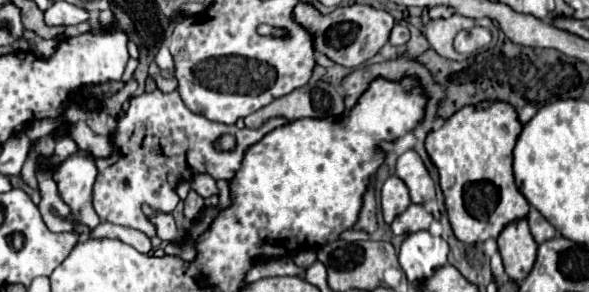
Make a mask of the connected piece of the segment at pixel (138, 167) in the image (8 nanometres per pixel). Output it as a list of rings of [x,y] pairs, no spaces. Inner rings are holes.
[[[154,89],[152,93],[144,91],[142,95],[130,99],[124,115],[116,117],[112,153],[108,157],[94,157],[98,177],[92,189],[92,205],[102,221],[126,225],[146,233],[148,237],[156,237],[156,225],[142,213],[142,203],[148,203],[154,211],[170,215],[180,203],[180,197],[176,193],[176,185],[180,181],[190,181],[200,173],[208,173],[216,181],[234,179],[244,159],[244,151],[248,151],[252,143],[258,143],[264,135],[268,135],[268,131],[274,131],[276,127],[288,123],[292,121],[274,117],[268,119],[260,129],[238,129],[236,125],[216,123],[204,119],[204,115],[192,113],[180,99],[178,89],[174,89],[172,93],[162,93],[160,89]],[[224,133],[232,133],[236,137],[236,151],[214,151],[214,141]],[[124,179],[128,179],[128,187],[122,183]]]

